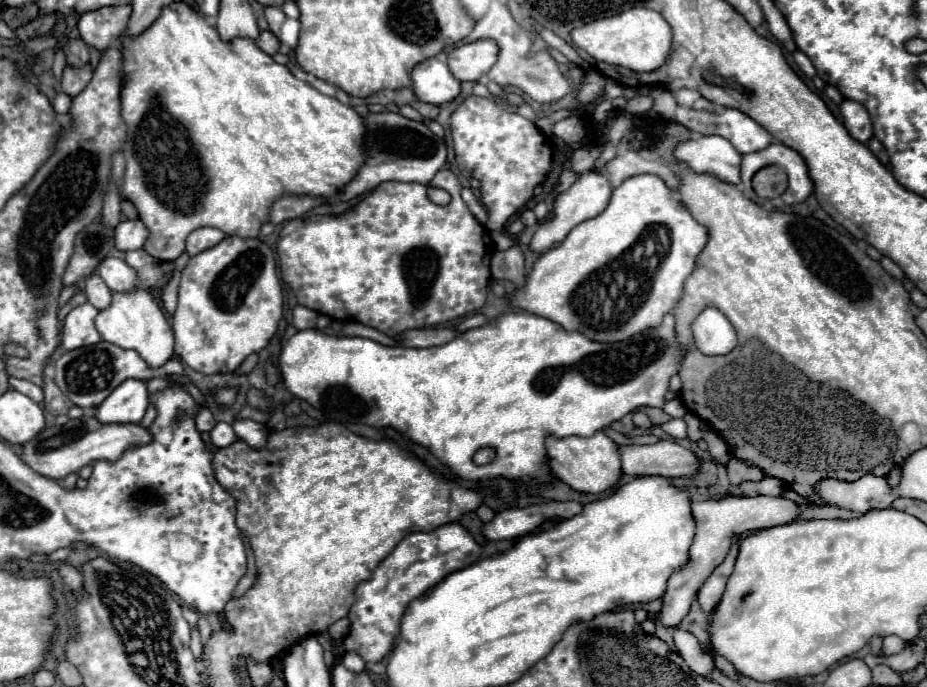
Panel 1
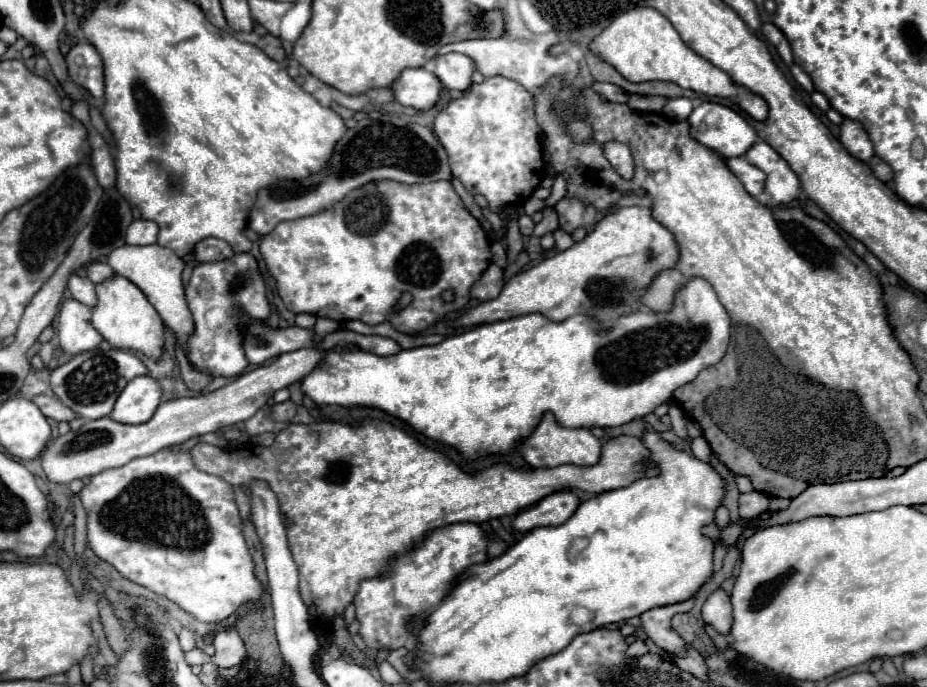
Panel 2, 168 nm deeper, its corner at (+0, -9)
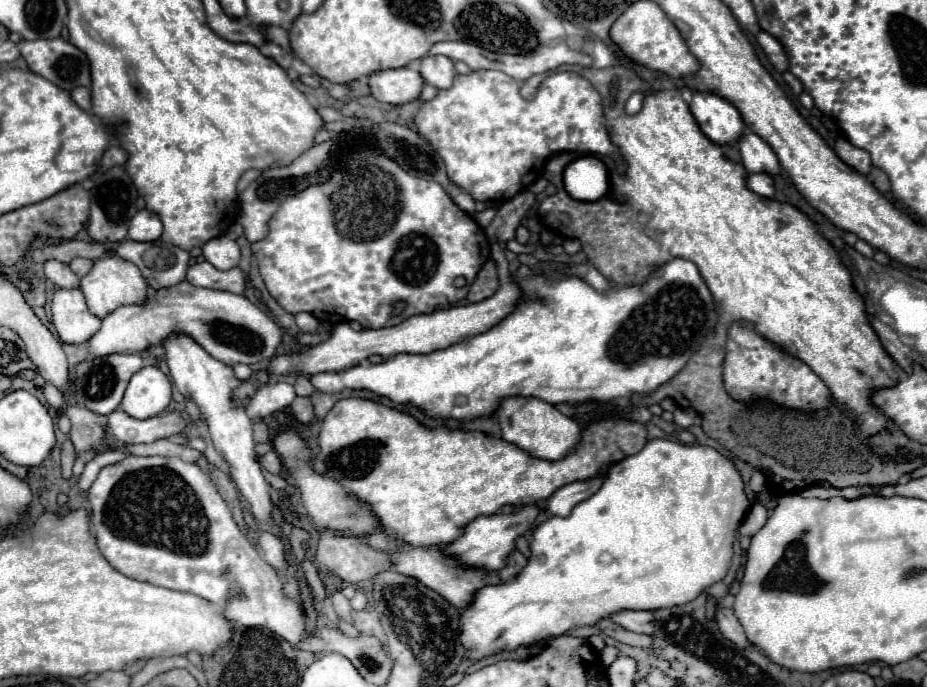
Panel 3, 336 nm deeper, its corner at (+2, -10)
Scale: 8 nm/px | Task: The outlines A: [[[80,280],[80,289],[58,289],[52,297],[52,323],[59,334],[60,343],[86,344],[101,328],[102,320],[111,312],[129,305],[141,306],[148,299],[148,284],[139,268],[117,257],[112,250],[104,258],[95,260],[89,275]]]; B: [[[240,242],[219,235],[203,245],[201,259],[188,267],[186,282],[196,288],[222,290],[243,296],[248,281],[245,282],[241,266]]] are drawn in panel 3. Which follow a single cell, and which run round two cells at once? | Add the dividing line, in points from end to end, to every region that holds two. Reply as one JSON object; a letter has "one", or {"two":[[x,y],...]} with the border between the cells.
{"A":{"two":[[80,289],[88,311],[101,321]]},"B":{"two":[[200,259],[209,261],[218,269],[228,269],[237,264],[240,265]]}}

